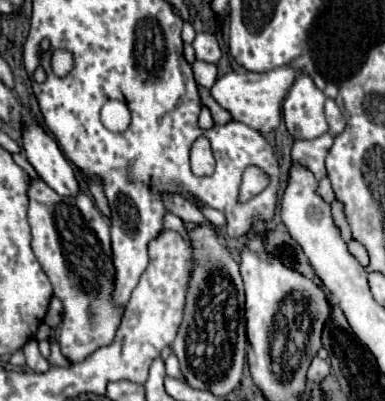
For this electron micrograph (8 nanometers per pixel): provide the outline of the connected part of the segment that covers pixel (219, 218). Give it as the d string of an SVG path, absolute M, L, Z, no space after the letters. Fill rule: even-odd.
M201 206L201 212L203 212L203 216L205 216L213 226L217 226L217 228L223 228L223 226L225 226L225 216L223 216L221 212L217 212L217 210L213 210L213 208L207 208L207 206Z

